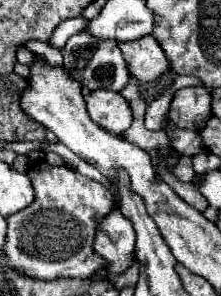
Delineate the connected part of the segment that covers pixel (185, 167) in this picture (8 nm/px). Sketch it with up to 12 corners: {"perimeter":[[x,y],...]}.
{"perimeter":[[180,155],[172,175],[184,183],[196,175],[192,157]]}

